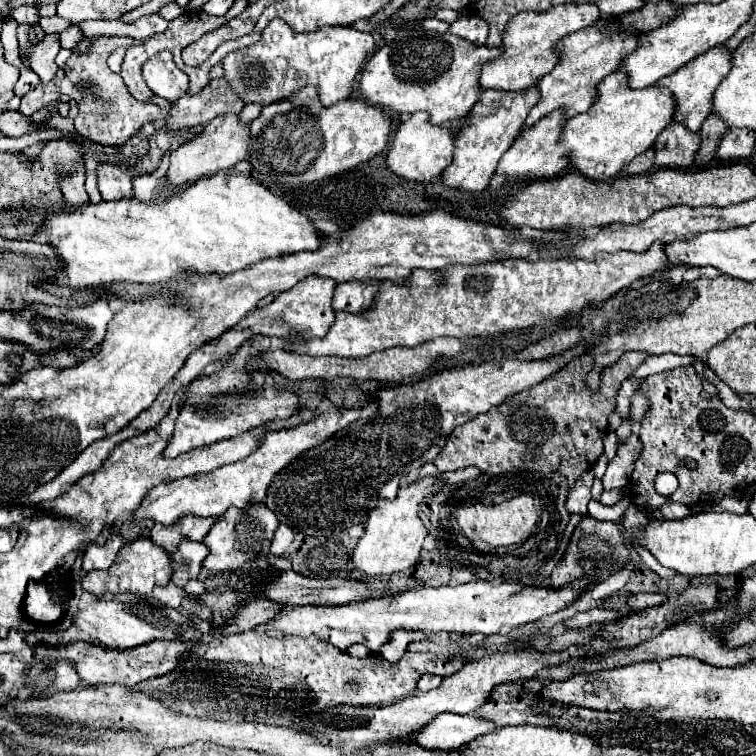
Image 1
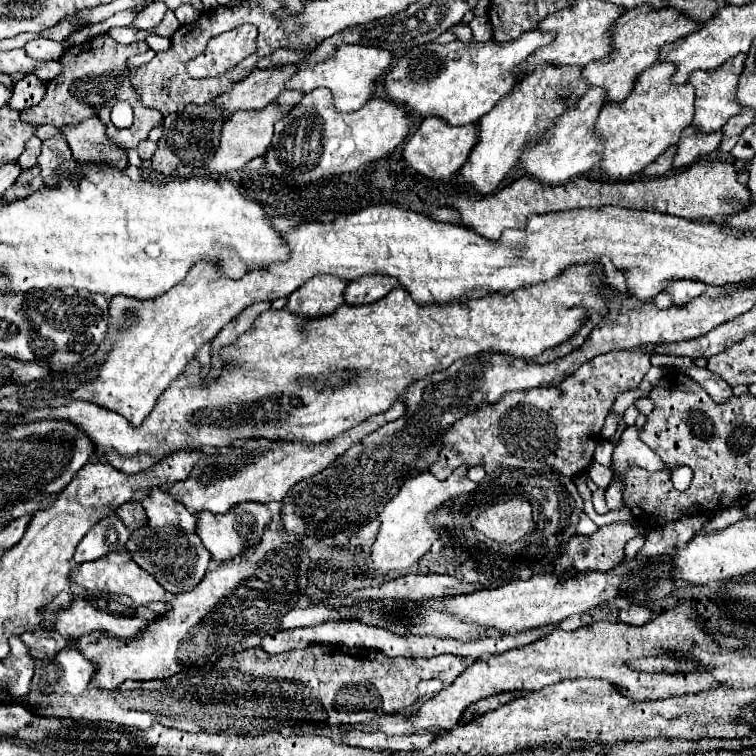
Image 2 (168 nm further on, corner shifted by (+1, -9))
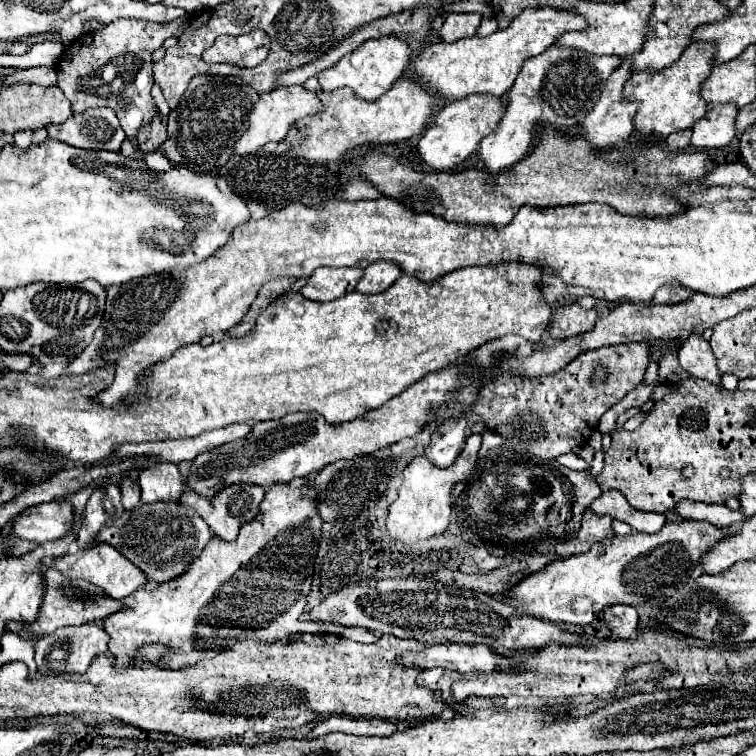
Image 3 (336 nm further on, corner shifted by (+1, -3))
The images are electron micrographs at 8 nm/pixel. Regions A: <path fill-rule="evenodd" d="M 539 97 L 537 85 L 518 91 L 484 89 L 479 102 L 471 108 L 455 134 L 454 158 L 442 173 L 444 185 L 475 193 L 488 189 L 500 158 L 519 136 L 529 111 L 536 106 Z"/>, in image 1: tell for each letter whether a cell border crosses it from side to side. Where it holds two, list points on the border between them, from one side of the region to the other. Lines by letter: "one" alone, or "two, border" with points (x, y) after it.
A: one

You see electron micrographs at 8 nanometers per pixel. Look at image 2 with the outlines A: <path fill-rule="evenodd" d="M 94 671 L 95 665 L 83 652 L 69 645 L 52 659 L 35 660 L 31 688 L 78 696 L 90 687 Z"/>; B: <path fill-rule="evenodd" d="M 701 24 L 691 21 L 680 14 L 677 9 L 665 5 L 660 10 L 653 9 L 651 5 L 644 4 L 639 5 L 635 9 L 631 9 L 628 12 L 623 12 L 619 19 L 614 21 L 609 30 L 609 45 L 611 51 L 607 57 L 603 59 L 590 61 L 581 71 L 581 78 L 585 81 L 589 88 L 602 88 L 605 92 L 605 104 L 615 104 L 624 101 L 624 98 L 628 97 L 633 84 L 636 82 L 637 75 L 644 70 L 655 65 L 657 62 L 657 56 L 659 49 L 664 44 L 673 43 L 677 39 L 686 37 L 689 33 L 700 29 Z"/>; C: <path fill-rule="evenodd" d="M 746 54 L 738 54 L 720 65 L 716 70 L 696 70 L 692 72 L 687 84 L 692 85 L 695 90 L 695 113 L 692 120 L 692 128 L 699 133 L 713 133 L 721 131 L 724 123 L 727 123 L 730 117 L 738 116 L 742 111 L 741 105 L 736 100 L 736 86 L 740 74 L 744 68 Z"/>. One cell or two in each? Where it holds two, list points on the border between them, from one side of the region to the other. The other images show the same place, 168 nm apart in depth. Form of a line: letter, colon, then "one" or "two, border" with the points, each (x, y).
A: one
B: one
C: one

